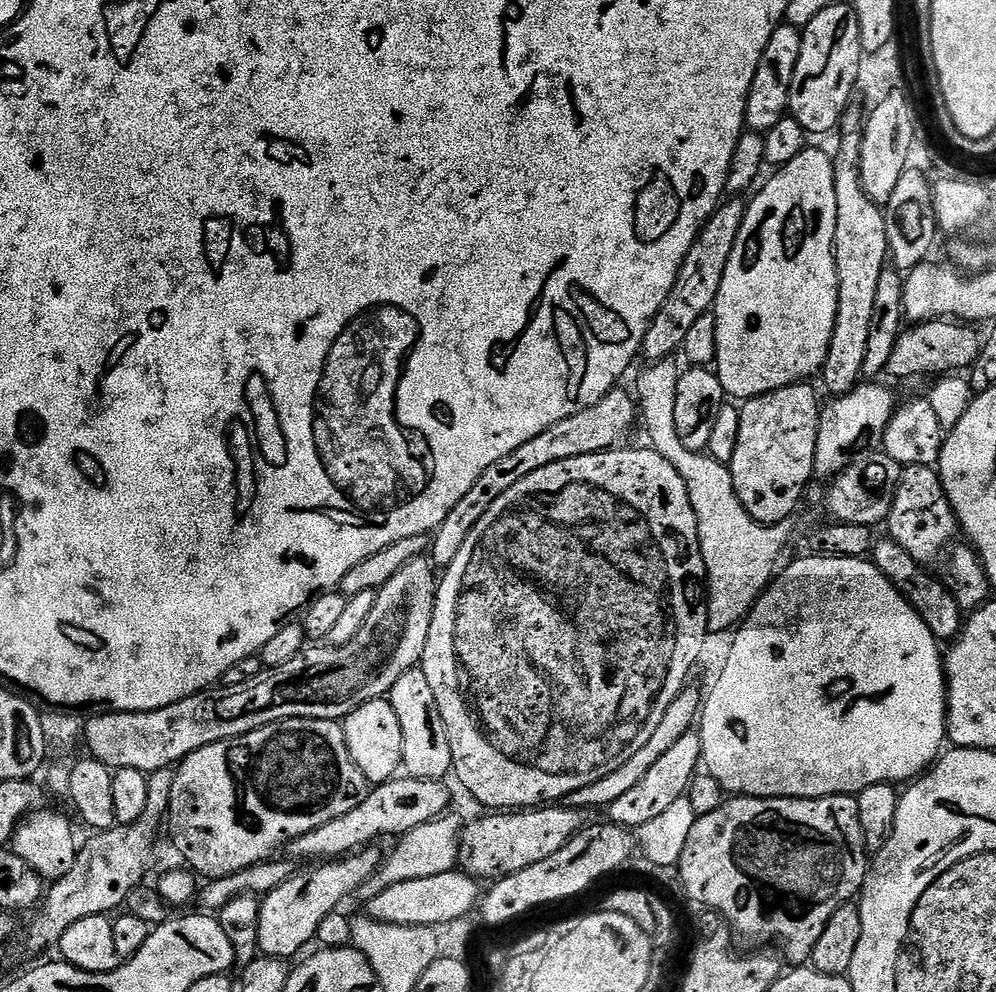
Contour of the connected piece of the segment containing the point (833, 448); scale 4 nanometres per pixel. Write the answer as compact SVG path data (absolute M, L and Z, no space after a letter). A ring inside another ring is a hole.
M861 382L851 388L844 396L835 397L833 404L825 403L820 410L818 442L816 443L817 477L831 478L852 463L855 448L867 449L883 441L884 432L890 426L898 407L896 396L880 382ZM867 444L872 444L868 445Z

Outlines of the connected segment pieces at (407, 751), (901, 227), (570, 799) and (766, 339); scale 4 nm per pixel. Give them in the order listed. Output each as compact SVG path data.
M417 666L406 670L398 682L388 691L387 697L394 706L394 714L398 714L398 726L402 726L402 765L403 771L419 780L443 781L444 775L452 772L452 755L450 754L450 738L446 738L446 722L442 722L442 714L438 714L438 702L434 702L434 690L426 679L423 667Z
M910 166L902 174L902 178L898 178L898 187L894 189L894 195L886 205L886 215L895 232L888 237L890 264L903 274L912 272L931 257L928 255L936 244L936 236L941 235L940 223L934 210L933 187L933 181L928 181L926 173L919 172L916 166Z
M692 687L683 688L674 698L674 702L670 702L666 714L660 716L654 735L642 745L642 750L638 750L638 754L634 754L634 758L622 762L622 766L618 766L618 770L606 774L606 778L598 778L598 782L590 782L590 786L582 786L582 790L574 790L574 794L570 794L563 800L563 807L577 810L585 810L584 808L606 810L614 802L618 802L618 798L622 798L622 794L627 794L631 788L638 786L638 782L642 782L642 777L673 748L674 742L678 742L678 738L682 738L682 734L693 731L702 711L702 692L700 696L699 690Z
M809 146L804 149L794 162L775 173L776 177L757 194L751 201L747 201L744 209L742 230L738 230L738 238L734 242L734 250L726 262L726 274L722 274L722 286L718 290L714 315L718 322L718 350L714 371L722 382L725 397L736 402L753 400L755 396L770 394L774 390L782 390L791 384L802 384L811 381L812 375L819 373L826 362L826 354L830 350L830 342L834 338L834 322L838 318L838 294L840 283L836 273L836 243L834 230L838 222L838 198L834 198L834 163L831 155L827 156L820 148Z

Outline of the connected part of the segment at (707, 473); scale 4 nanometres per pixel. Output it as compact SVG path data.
M669 358L644 366L648 368L637 374L634 392L638 397L642 424L644 420L648 427L647 443L658 454L662 454L662 458L666 458L670 466L678 470L678 474L682 474L682 482L686 482L694 514L698 518L702 558L708 571L709 633L731 633L751 612L753 604L764 595L765 588L777 575L776 563L792 536L791 523L760 524L750 518L742 502L738 502L731 467L716 461L712 455L690 450L683 444L682 438L678 438L678 426L674 426L674 402L678 402L676 387L682 368L676 362Z

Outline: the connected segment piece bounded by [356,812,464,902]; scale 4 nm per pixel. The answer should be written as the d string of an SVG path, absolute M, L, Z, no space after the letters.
M450 812L405 833L399 839L397 843L399 845L392 854L385 857L377 872L357 889L357 897L360 896L361 901L367 902L377 897L382 890L397 885L398 882L414 881L415 878L430 878L453 871L459 863L460 834L463 829L464 821L462 822L454 812Z

